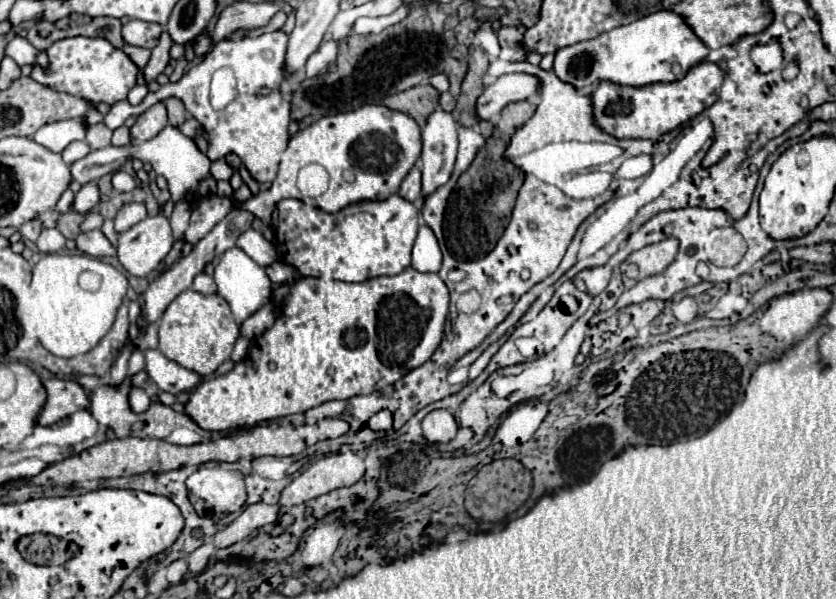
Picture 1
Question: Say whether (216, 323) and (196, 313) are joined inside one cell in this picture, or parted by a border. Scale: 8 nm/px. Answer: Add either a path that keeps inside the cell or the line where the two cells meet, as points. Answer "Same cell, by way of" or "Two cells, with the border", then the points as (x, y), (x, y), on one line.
Same cell, by way of (204, 320)

